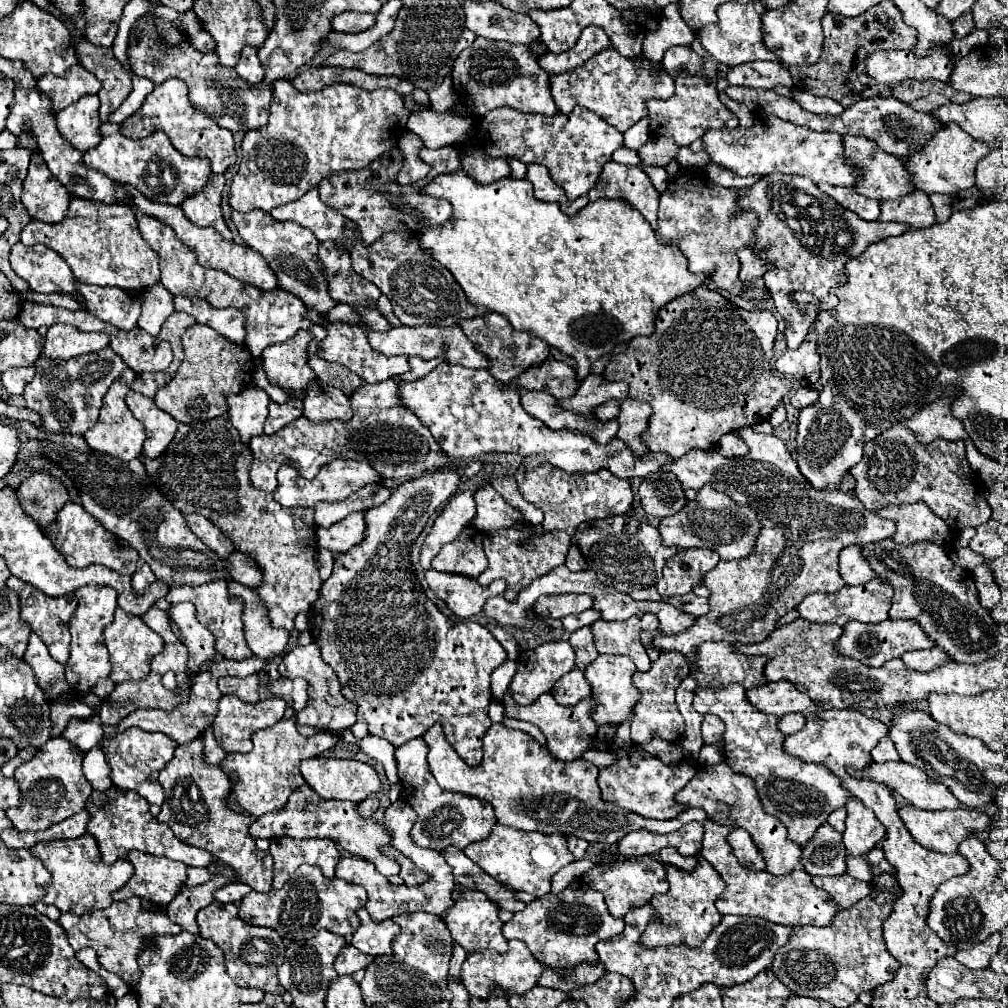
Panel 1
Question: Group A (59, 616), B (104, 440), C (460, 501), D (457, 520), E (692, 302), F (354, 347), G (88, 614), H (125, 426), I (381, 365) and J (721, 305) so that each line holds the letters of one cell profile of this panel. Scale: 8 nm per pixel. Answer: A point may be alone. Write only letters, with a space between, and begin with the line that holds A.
A
B H
C D
E J
F I
G

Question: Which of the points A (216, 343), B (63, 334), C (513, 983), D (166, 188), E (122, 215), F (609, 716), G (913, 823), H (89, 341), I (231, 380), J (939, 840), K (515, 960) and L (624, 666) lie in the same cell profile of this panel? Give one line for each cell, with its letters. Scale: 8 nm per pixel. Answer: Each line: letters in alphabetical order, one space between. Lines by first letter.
A I
B H
C K
D
E
F L
G J

